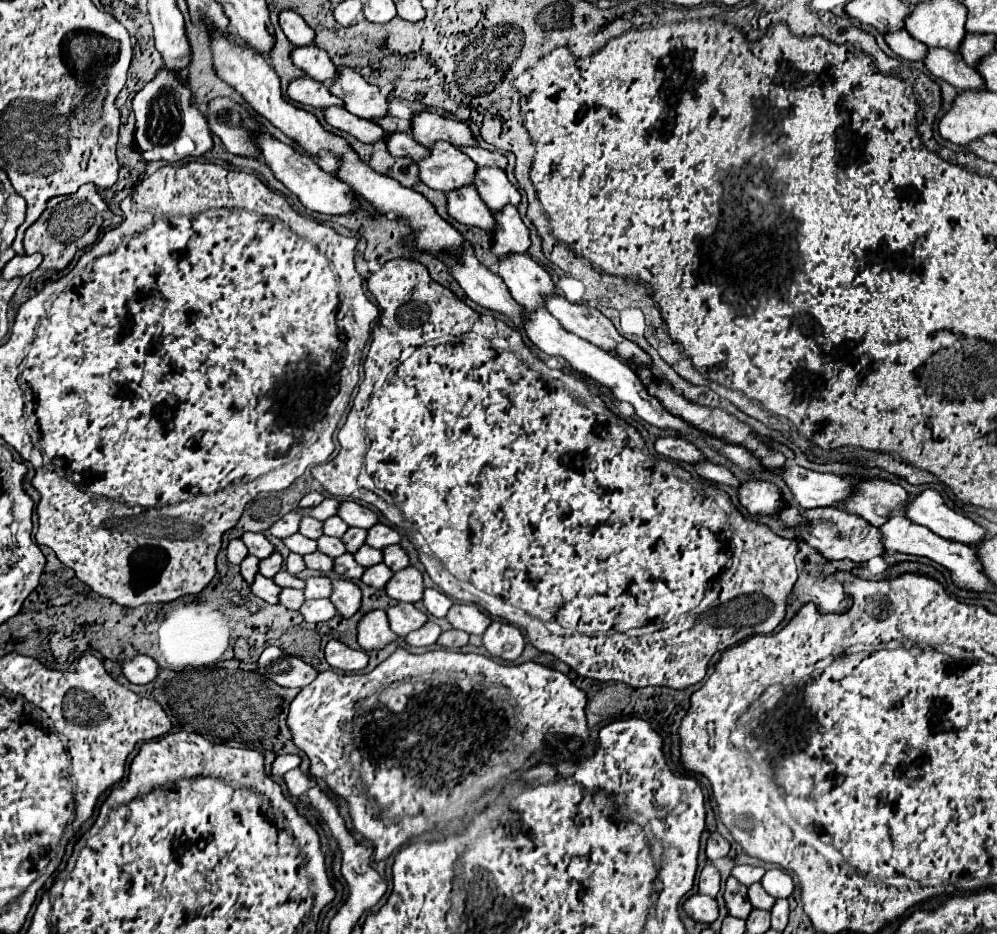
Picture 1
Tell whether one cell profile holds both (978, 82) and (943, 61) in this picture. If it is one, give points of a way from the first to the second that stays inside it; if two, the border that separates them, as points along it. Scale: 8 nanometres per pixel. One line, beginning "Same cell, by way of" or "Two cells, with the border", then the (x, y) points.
Same cell, by way of (960, 80)

